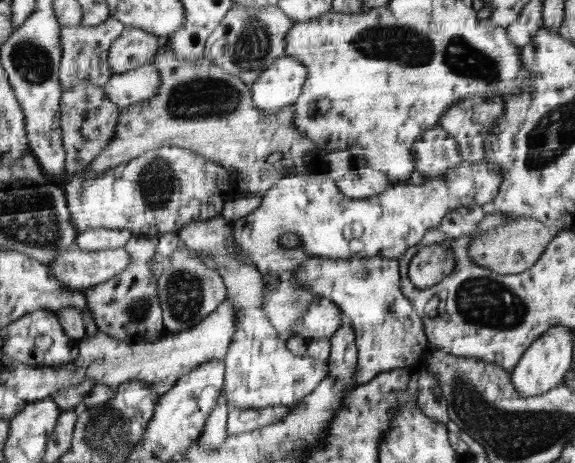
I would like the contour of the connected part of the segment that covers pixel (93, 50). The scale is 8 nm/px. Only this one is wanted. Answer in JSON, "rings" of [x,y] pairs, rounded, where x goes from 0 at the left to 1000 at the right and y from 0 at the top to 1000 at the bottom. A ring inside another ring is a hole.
{"rings":[[[193,35],[183,48],[163,58],[110,56],[106,69],[110,110],[106,145],[101,156],[108,190],[123,190],[139,175],[157,173],[163,175],[172,188],[179,188],[195,162],[186,134],[190,102],[217,60],[209,43]]]}

